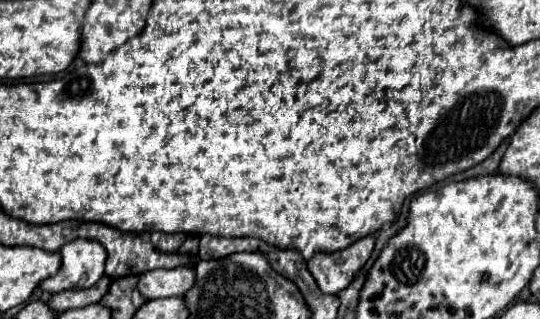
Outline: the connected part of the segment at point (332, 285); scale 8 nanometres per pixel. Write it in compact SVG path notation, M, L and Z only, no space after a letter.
M365 236L349 248L333 254L315 254L307 266L325 294L339 294L345 290L355 274L365 266L375 248L375 236Z

